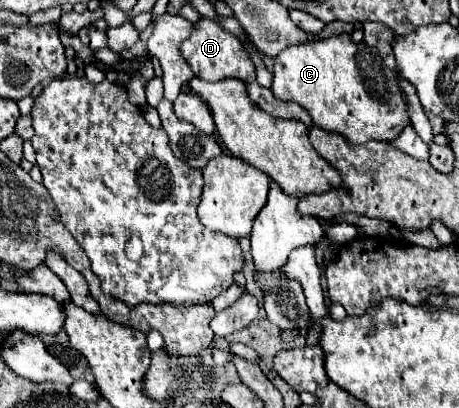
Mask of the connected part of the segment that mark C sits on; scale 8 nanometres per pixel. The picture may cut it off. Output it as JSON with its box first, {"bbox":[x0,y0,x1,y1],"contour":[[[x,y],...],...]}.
{"bbox":[271,34,411,144],"contour":[[[337,34],[327,40],[305,42],[283,50],[275,56],[271,90],[277,100],[297,102],[305,108],[317,128],[341,134],[351,144],[369,140],[391,144],[403,128],[411,124],[407,114],[409,100],[399,88],[397,74],[383,64],[377,48],[363,42],[355,44],[349,34]]]}

